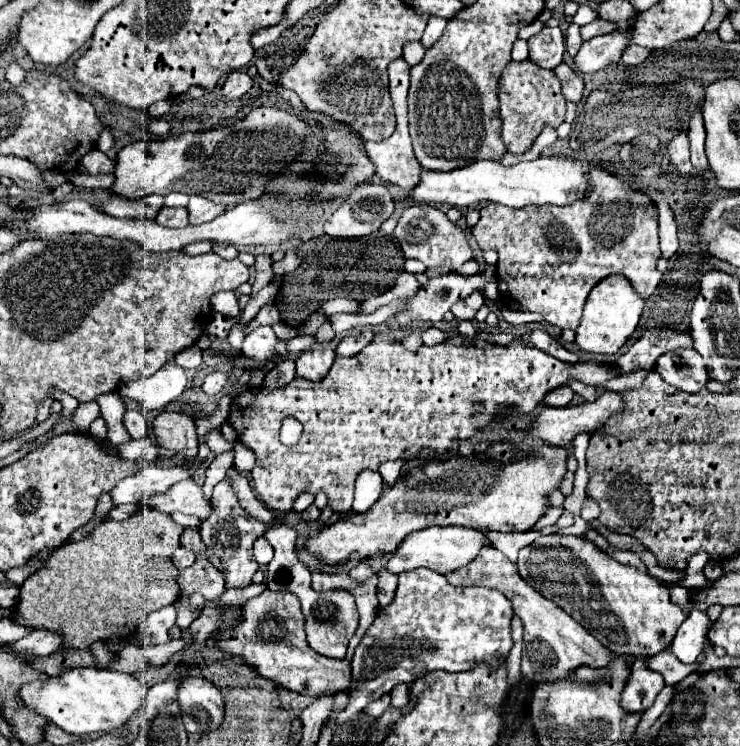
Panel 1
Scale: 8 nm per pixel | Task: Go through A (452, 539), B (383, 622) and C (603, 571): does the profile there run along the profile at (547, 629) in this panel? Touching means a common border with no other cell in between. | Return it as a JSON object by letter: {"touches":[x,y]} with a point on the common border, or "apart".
{"A":{"touches":[469,561]},"B":{"touches":[482,586]},"C":{"touches":[562,609]}}

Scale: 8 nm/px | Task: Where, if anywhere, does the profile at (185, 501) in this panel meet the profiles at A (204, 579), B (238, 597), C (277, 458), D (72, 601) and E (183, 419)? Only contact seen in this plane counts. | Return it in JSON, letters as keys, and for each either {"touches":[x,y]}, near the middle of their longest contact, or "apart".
{"A":"apart","B":"apart","C":"apart","D":{"touches":[155,509]},"E":"apart"}

